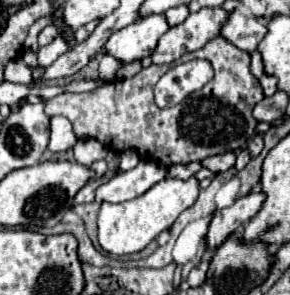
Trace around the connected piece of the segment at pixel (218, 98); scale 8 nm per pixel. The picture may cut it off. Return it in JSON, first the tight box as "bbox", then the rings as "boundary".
{"bbox":[46,36,264,168],"boundary":[[[216,36],[200,50],[190,52],[188,60],[192,58],[208,60],[214,68],[214,78],[176,106],[158,108],[154,104],[154,84],[166,72],[166,66],[152,64],[134,78],[108,82],[90,92],[64,92],[46,102],[46,114],[66,116],[78,138],[94,138],[116,152],[132,148],[140,158],[158,160],[166,168],[246,148],[258,126],[252,118],[252,108],[264,98],[258,80],[250,72],[250,54]]]}

